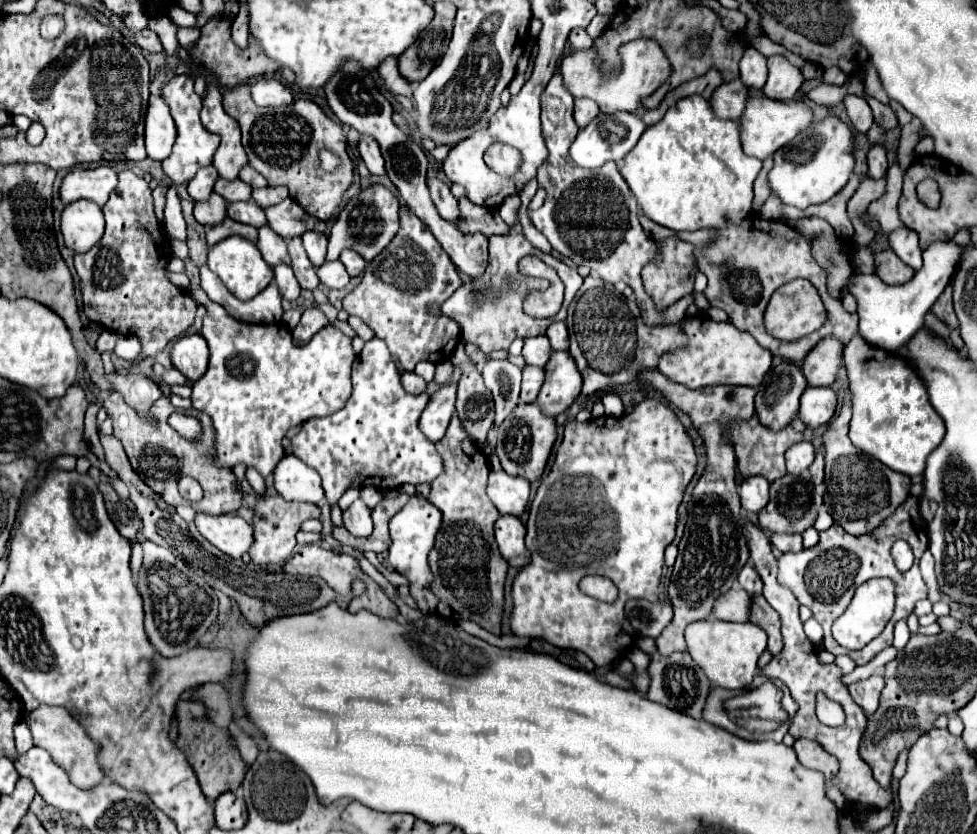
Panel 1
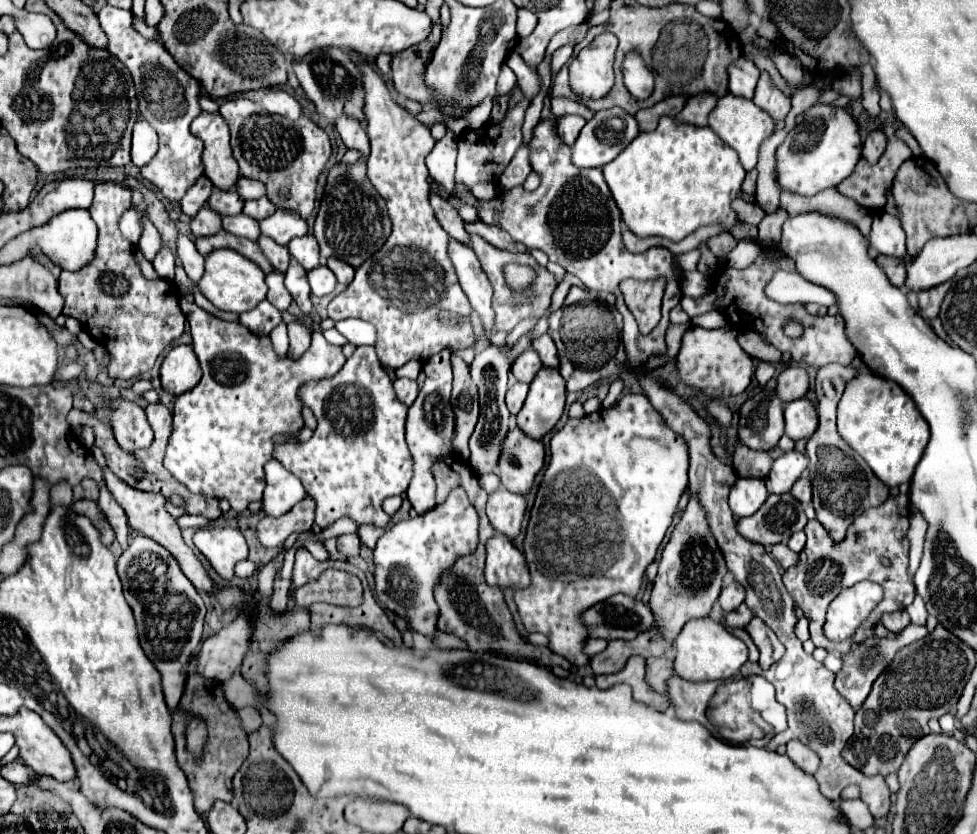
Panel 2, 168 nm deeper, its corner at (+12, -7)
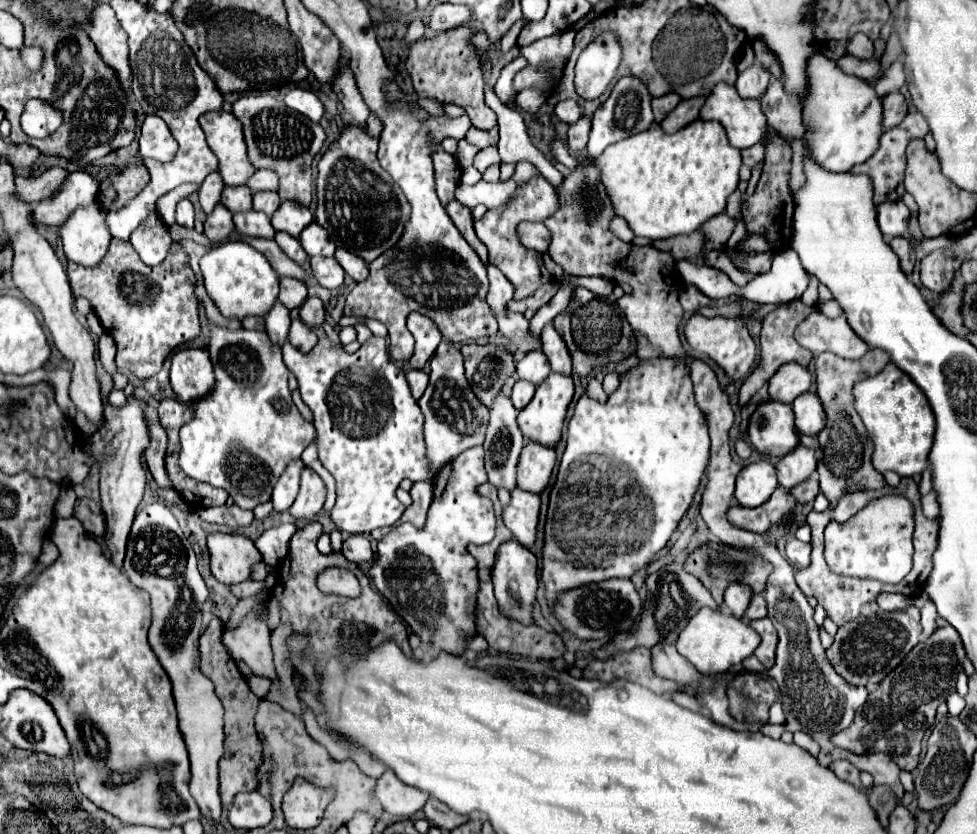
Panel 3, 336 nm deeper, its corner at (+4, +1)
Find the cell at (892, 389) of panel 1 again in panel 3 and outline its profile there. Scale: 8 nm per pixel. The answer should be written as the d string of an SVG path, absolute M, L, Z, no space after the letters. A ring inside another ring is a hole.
M889 362L877 376L857 382L853 386L853 396L855 410L875 444L873 468L881 474L887 470L897 472L899 476L921 474L927 468L927 456L935 434L935 416L921 388Z

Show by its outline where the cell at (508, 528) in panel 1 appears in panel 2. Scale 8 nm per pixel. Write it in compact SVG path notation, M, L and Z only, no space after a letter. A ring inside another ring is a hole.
M495 534L487 542L487 566L485 580L489 586L519 590L531 584L525 556L513 546L507 536Z

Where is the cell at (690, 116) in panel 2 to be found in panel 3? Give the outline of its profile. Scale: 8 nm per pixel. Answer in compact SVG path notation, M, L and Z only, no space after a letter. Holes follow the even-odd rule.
M705 96L681 100L681 104L677 104L677 108L661 122L661 128L667 134L673 134L673 132L681 130L683 126L687 126L689 122L693 122L693 120L699 118L699 112L701 112L703 104L705 104Z

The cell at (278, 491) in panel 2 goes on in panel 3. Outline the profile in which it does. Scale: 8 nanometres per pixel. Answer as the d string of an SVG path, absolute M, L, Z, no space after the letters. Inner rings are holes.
M291 460L285 468L285 472L281 474L279 482L275 484L273 488L273 496L271 496L271 502L273 502L273 510L277 512L285 512L291 508L291 504L295 502L297 498L297 492L299 492L299 478L301 478L301 468L305 468L303 460Z

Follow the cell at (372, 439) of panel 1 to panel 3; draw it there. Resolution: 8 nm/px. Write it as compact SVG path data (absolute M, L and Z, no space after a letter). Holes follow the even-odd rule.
M371 336L355 354L347 354L343 346L333 344L329 338L303 354L289 342L283 344L283 362L299 380L303 402L315 416L317 454L321 464L333 474L337 486L337 502L331 510L331 520L341 532L369 534L375 528L393 526L405 511L405 506L395 498L395 490L403 478L413 482L427 480L427 460L423 442L423 414L417 400L411 396L405 374L397 368L387 352L387 342L381 336Z

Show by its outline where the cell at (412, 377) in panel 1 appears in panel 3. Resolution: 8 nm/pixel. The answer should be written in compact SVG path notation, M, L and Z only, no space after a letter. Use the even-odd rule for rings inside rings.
M409 370L407 372L407 382L409 382L409 388L411 388L411 394L419 400L427 388L427 382L429 382L429 376L423 372L423 370Z

